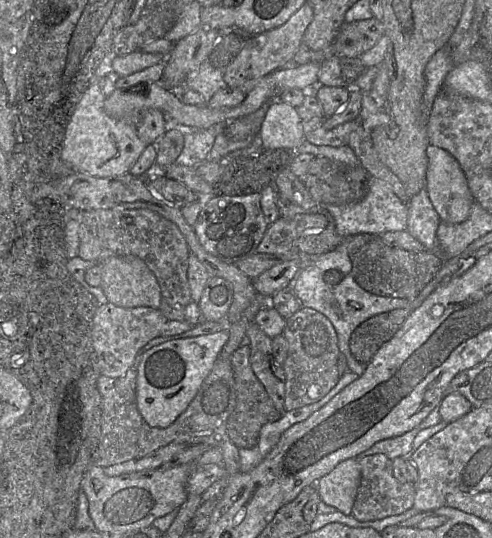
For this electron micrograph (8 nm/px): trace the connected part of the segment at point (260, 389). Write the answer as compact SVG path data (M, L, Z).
M241 345L233 352L231 364L236 382L236 404L227 419L227 434L236 447L254 448L258 444L261 428L268 422L279 420L282 413L275 408L264 386L255 376L250 364L248 345Z

